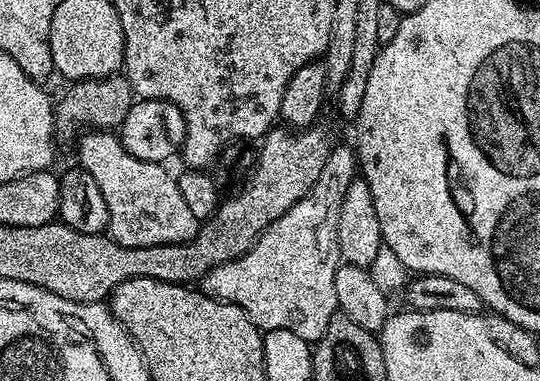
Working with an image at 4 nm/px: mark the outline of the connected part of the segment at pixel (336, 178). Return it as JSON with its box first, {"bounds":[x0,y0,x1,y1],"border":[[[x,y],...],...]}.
{"bounds":[201,147,357,342],"border":[[[332,147],[325,170],[321,178],[313,186],[313,190],[301,202],[289,206],[285,214],[274,220],[258,238],[249,251],[225,262],[221,266],[213,266],[201,278],[202,295],[212,300],[224,300],[227,304],[236,304],[250,320],[263,332],[273,330],[293,330],[301,338],[309,342],[320,340],[325,334],[325,326],[339,312],[337,289],[333,286],[333,278],[337,278],[337,270],[341,263],[339,243],[337,242],[337,218],[341,218],[341,202],[345,198],[345,190],[357,178],[357,153],[354,147]]]}

